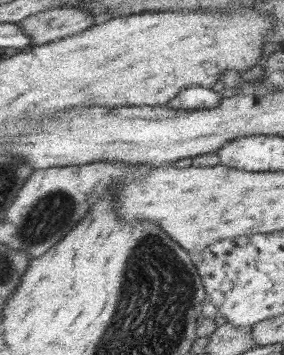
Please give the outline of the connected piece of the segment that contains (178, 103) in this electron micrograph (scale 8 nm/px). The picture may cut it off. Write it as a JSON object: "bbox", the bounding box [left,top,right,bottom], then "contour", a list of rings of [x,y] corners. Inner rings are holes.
{"bbox":[165,85,221,111],"contour":[[[204,85],[186,87],[179,95],[171,99],[165,108],[183,111],[199,111],[213,109],[221,103],[221,90],[219,88],[206,88]]]}

